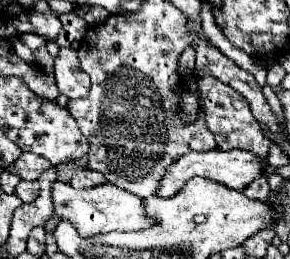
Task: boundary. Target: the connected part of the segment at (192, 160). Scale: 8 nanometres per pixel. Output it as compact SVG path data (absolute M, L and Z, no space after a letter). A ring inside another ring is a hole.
M214 148L212 152L188 152L184 156L180 156L172 166L168 166L166 174L162 176L156 194L160 198L172 198L190 178L200 176L200 178L208 178L214 180L218 184L224 184L232 190L244 190L244 186L248 186L248 182L256 180L258 176L262 176L262 162L258 158L252 158L252 154L244 152L244 150L218 150Z

